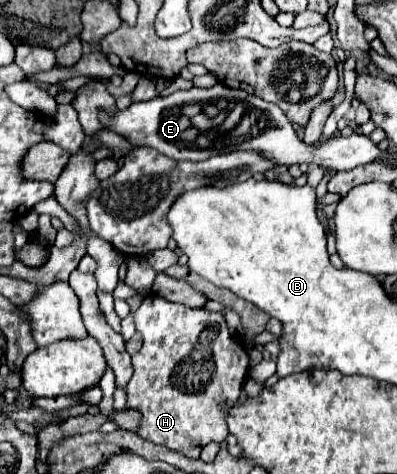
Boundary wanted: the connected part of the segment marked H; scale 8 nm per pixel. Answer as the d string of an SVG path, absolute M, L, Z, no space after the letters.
M149 294L133 314L133 322L143 336L143 346L133 356L135 374L127 384L125 406L141 414L135 432L187 458L199 458L201 448L209 442L225 442L229 434L225 412L241 394L249 356L231 336L223 314L191 310Z

